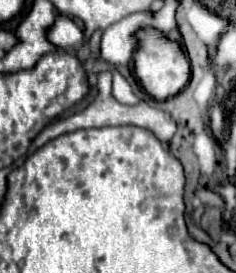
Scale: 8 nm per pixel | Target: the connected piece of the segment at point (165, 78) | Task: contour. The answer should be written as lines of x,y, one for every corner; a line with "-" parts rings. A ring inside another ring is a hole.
138,29
134,37
138,43
132,55
134,77
142,85
144,93
152,93
152,97
162,97
162,101
166,97
178,95
188,85
188,79
190,79
190,65
182,49
182,43
176,39
170,39
158,29

